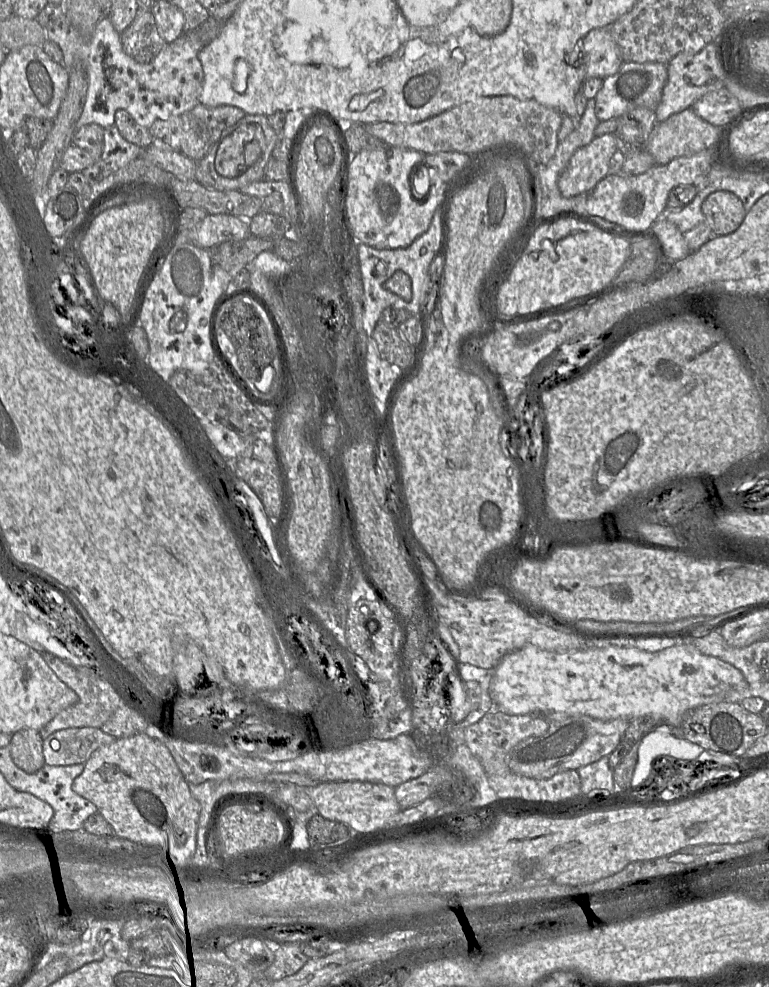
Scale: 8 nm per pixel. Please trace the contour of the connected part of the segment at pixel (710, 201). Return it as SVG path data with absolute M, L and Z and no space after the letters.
M715 191L709 194L701 208L705 222L716 235L734 232L747 213L742 201L729 191Z

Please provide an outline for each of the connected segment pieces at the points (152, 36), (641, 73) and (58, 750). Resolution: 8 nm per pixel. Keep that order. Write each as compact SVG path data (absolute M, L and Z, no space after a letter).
M139 6L132 23L121 33L123 49L138 63L150 63L165 42L157 28L152 10Z
M624 62L615 74L603 79L602 87L594 99L597 118L600 121L618 119L637 107L655 110L667 78L667 67L664 63Z
M67 728L43 738L45 763L53 766L84 764L100 747L116 738L101 728Z

